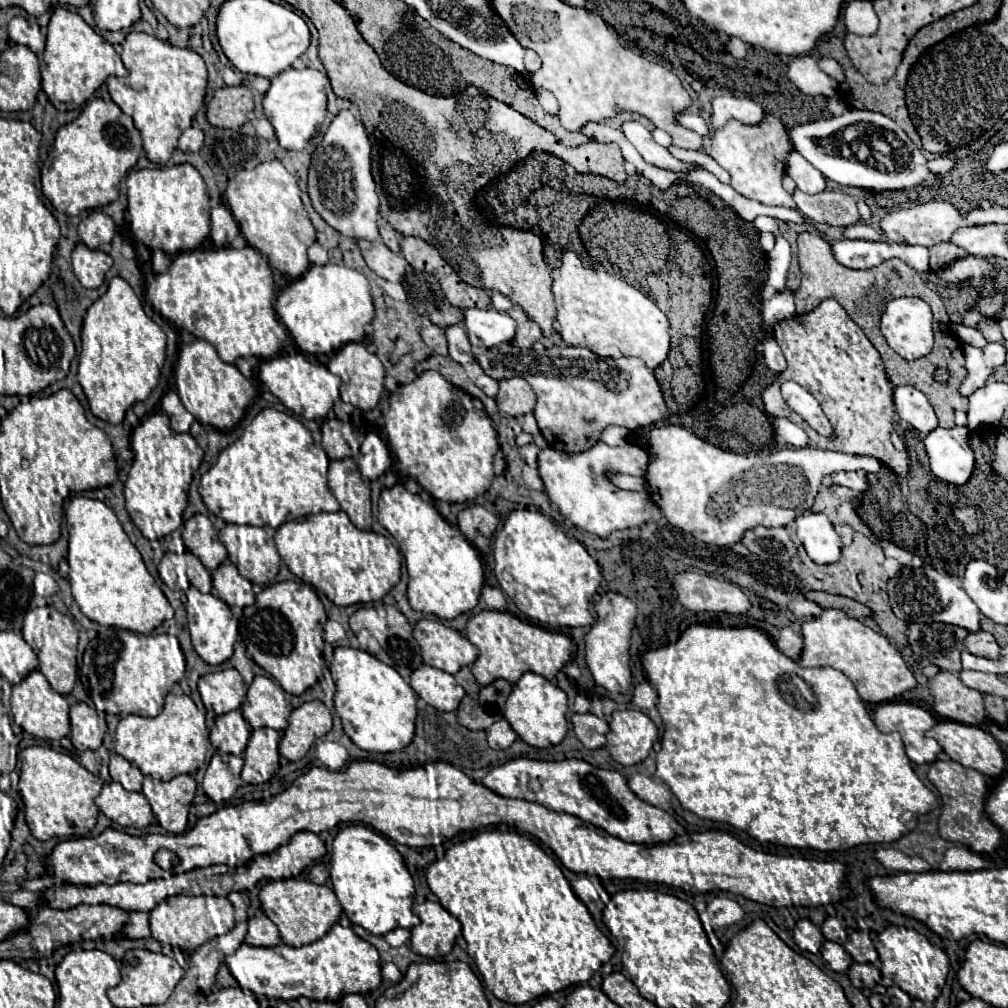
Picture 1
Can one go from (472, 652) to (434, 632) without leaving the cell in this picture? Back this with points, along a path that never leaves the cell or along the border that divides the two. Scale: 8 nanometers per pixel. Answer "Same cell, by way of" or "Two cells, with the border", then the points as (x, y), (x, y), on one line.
Same cell, by way of (464, 660)

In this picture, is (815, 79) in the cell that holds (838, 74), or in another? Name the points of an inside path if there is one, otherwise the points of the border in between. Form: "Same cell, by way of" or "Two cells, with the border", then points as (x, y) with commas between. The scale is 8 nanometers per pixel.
Two cells, with the border (818, 57), (817, 62), (820, 66), (820, 69), (822, 71), (825, 71), (830, 77), (832, 77), (832, 79), (835, 79), (839, 84)

